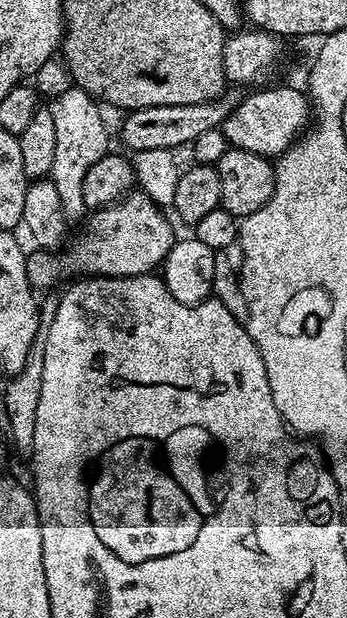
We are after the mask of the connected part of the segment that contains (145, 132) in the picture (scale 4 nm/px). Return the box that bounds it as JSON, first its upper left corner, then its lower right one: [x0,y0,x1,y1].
[120,89,242,153]

